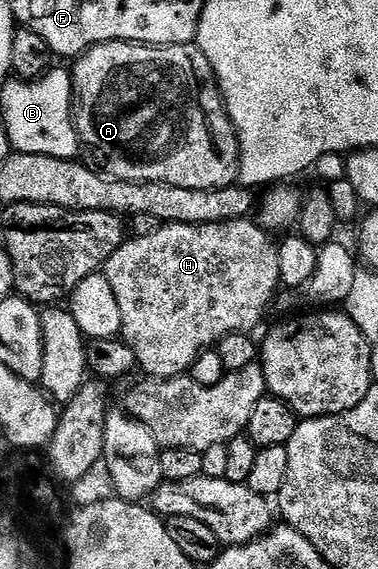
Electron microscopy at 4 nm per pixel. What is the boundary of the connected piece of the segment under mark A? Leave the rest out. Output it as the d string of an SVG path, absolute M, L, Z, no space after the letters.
M104 42L98 46L93 46L85 51L72 63L71 73L73 76L73 122L77 126L77 135L81 138L81 145L93 159L92 165L98 171L104 172L108 177L117 178L120 182L162 182L163 184L175 184L179 188L199 188L200 190L222 190L224 186L234 185L237 178L237 163L239 161L239 147L237 144L237 129L233 127L232 120L229 119L229 114L225 110L225 100L221 97L221 88L211 64L207 60L207 56L196 44L186 44L184 46L146 46L139 42Z

